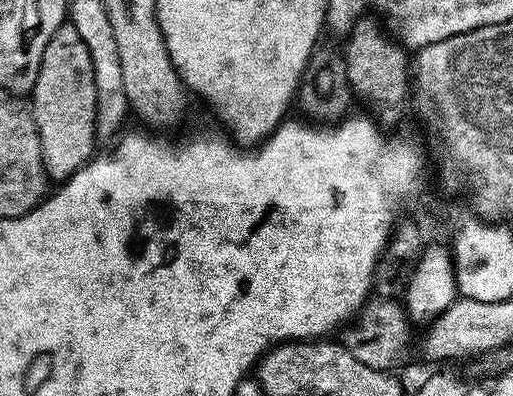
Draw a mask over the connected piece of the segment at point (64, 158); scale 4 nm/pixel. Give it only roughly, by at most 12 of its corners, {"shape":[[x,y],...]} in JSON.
{"shape":[[68,21],[31,92],[46,176],[94,158],[95,69]]}

